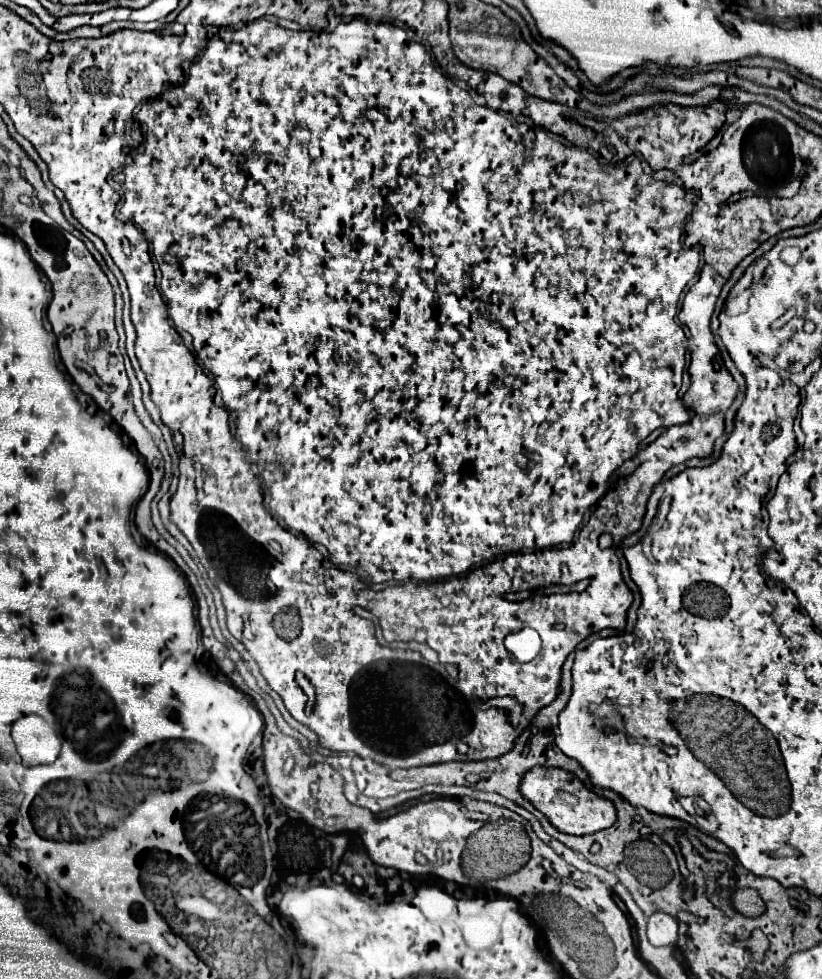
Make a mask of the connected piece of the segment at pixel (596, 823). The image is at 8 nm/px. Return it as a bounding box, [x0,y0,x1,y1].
[520,766,616,836]

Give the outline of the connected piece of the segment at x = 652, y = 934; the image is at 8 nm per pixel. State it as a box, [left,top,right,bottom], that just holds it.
[646,912,678,946]

